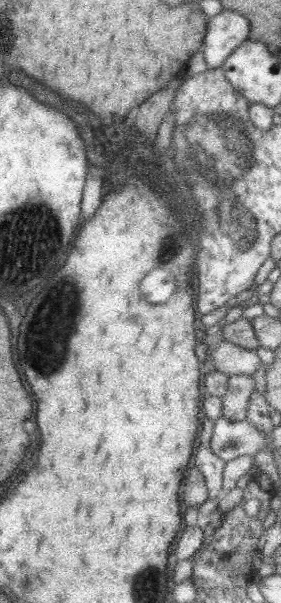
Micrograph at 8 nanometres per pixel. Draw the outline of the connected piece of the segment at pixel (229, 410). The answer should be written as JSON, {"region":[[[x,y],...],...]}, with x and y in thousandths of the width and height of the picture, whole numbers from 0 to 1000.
{"region":[[[819,622],[790,665],[786,685],[808,695],[851,698],[875,692],[883,665],[904,650],[904,633],[893,624]]]}

